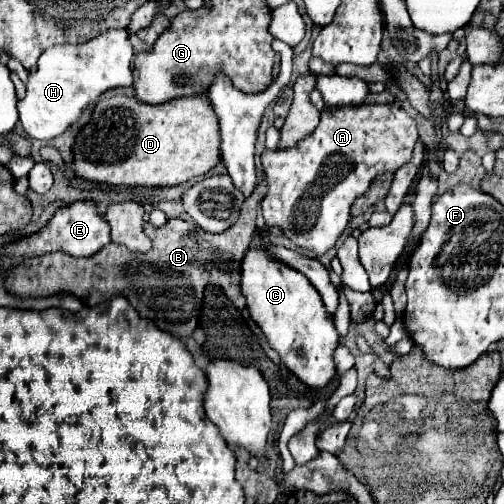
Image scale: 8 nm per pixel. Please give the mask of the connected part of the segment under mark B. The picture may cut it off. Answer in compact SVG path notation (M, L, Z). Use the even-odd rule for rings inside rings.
M261 174L253 194L243 202L239 220L221 234L211 234L193 222L171 218L163 226L145 226L153 248L149 252L131 252L119 244L107 244L91 258L73 258L63 252L29 258L11 268L5 278L5 290L17 298L45 298L53 294L73 294L87 306L97 306L113 296L125 296L141 318L153 320L157 328L173 336L189 336L197 326L191 326L191 302L199 302L207 282L221 286L227 298L239 308L245 308L241 292L241 260L251 246L251 234L257 232L257 206L267 196L267 178ZM207 256L215 256L215 264L207 264Z

